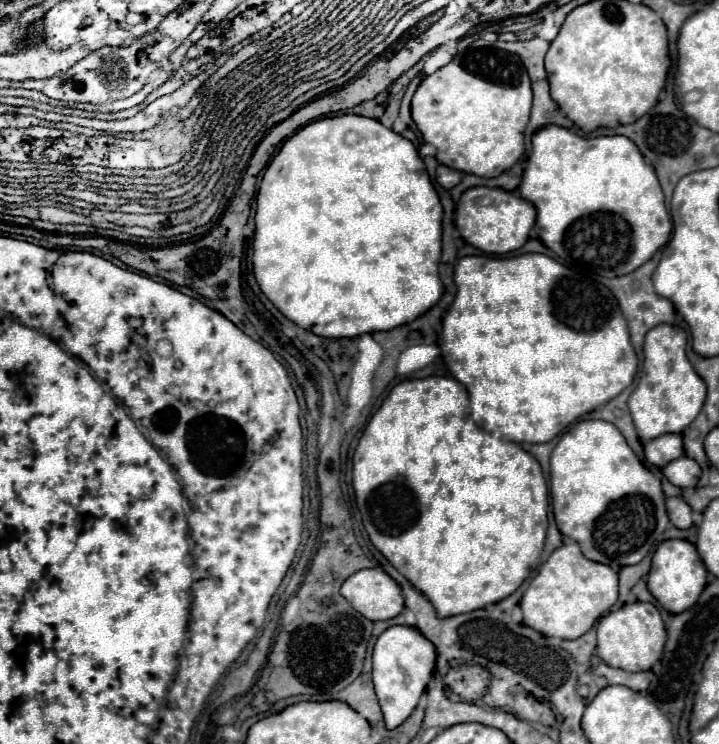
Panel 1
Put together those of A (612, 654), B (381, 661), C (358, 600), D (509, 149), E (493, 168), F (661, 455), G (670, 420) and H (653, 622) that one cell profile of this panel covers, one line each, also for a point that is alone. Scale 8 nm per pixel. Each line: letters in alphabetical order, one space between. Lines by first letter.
A H
B
C
D E
F
G

